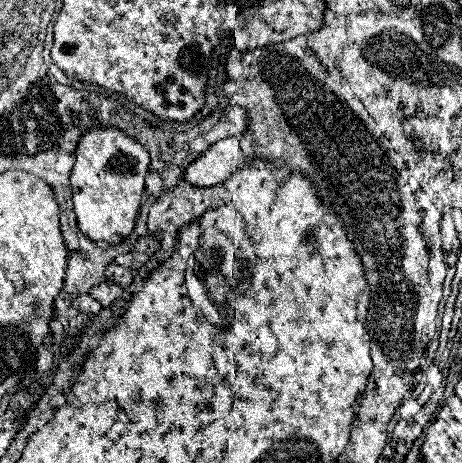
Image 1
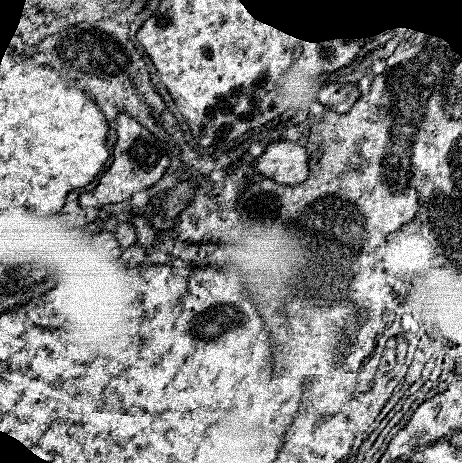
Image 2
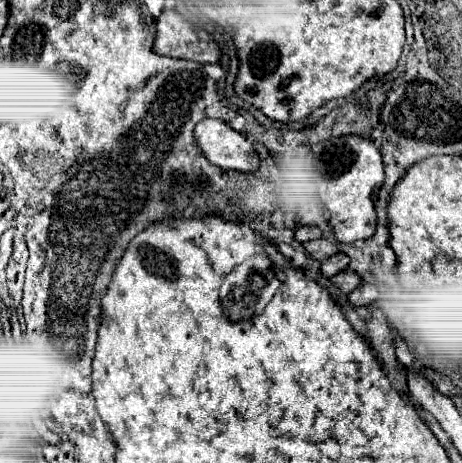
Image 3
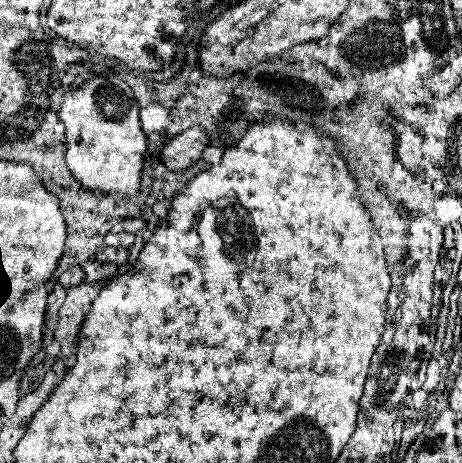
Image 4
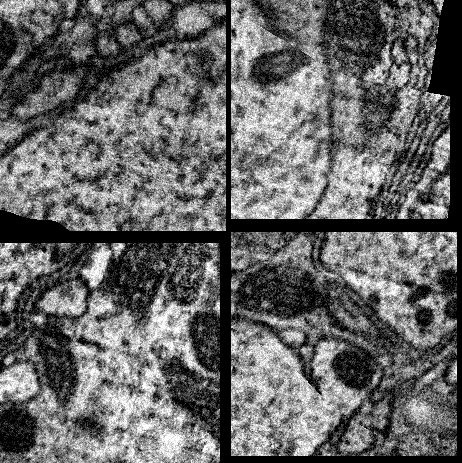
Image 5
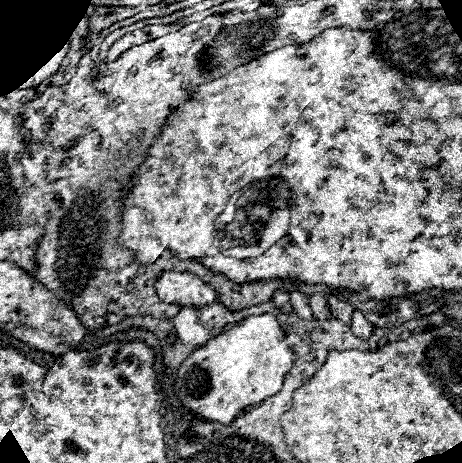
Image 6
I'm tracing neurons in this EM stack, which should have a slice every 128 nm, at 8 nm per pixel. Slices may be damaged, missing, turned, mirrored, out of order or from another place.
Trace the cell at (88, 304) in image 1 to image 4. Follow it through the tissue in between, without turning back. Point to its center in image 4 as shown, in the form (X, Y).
(72, 277)

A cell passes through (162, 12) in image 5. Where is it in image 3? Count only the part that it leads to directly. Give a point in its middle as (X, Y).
(320, 249)

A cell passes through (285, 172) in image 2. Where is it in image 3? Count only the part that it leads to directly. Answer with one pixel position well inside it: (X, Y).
(226, 149)

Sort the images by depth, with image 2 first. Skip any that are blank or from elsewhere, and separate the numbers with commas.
2, 5, 3, 1, 6, 4

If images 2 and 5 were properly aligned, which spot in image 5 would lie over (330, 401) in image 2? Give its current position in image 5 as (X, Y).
(350, 148)

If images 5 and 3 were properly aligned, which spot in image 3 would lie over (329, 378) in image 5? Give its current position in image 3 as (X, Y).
(353, 191)

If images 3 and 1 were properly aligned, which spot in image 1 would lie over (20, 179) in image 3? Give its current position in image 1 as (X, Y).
(442, 163)

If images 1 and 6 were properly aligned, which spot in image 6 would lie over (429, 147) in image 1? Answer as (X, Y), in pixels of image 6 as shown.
(62, 108)

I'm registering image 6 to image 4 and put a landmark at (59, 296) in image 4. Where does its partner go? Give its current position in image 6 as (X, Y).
(383, 336)

